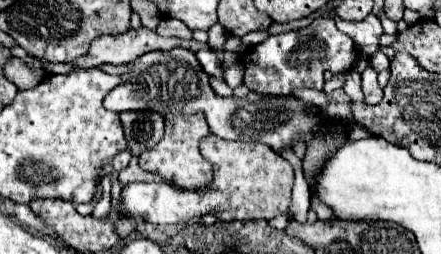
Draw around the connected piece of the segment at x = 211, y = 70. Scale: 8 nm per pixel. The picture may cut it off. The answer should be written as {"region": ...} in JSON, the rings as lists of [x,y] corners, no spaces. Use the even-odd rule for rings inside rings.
{"region":[[[199,50],[199,52],[197,52],[197,60],[201,62],[203,70],[205,70],[209,76],[221,76],[221,74],[223,74],[219,56],[217,56],[213,50]]]}

